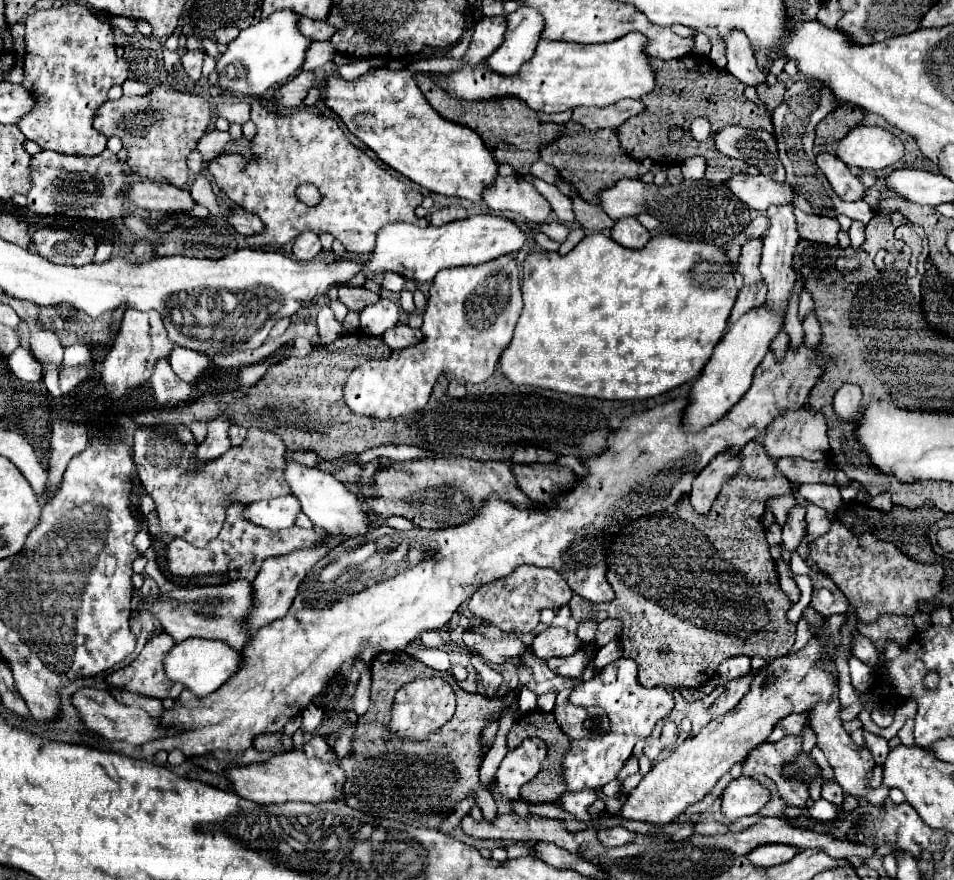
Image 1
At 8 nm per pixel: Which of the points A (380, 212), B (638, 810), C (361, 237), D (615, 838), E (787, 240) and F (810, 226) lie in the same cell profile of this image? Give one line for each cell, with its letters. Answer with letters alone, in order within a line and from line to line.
A C
B
D
E
F

